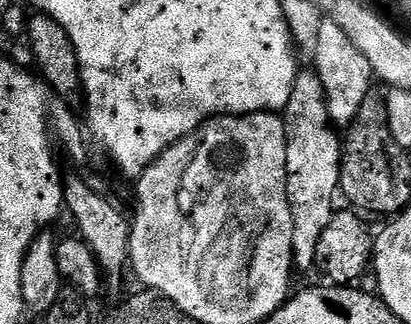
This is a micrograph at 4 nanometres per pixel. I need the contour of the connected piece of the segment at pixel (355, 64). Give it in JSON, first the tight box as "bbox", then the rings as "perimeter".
{"bbox":[313,20,373,128],"perimeter":[[[324,20],[317,35],[317,52],[313,56],[313,69],[319,75],[327,97],[327,116],[336,127],[346,128],[357,116],[365,96],[372,93],[373,75],[369,60],[359,54],[359,49],[345,36],[336,22]]]}

